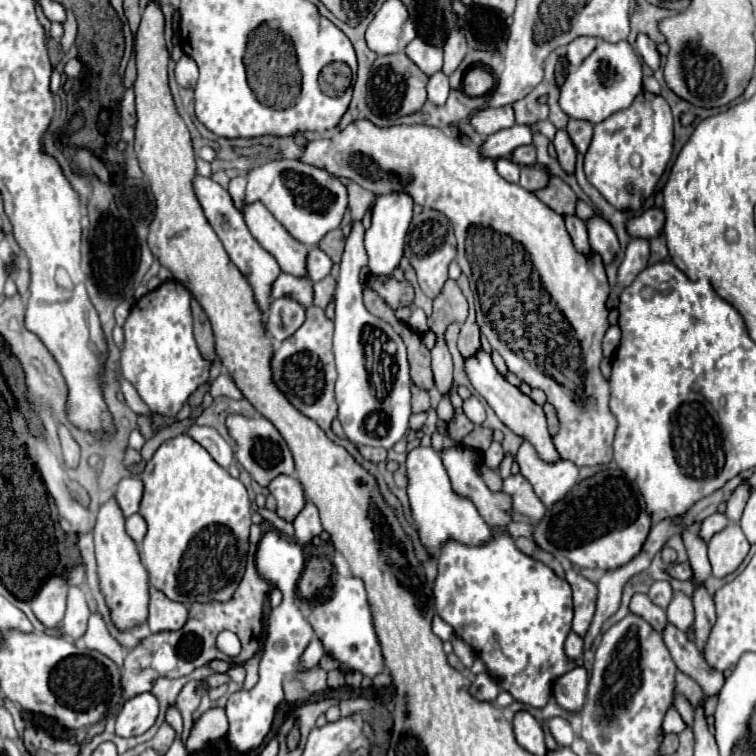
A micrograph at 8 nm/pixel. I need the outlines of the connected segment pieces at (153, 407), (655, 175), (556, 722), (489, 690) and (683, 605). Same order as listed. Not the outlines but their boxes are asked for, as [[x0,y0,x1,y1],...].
[[121,281,209,417],[585,91,673,211],[549,717,573,747],[469,673,499,701],[667,593,695,633]]

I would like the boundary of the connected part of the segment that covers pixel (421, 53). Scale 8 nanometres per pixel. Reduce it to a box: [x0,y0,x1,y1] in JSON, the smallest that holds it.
[405,37,443,75]

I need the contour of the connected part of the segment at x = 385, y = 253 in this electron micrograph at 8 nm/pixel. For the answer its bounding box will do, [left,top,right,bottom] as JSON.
[365,193,413,277]

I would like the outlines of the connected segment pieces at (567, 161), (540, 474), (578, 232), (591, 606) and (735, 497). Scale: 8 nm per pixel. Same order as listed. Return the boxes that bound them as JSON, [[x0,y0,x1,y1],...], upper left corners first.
[[553,129,577,173],[515,441,579,507],[565,215,591,257],[565,569,597,637],[725,483,751,523]]

